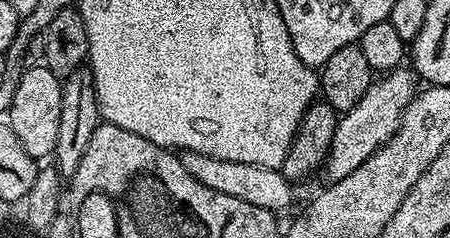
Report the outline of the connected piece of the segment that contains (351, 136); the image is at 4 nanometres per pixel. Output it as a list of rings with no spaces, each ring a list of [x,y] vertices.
[[[400,65],[371,82],[369,89],[365,89],[365,97],[361,97],[361,101],[357,101],[353,109],[342,112],[335,124],[331,152],[327,154],[327,161],[321,168],[322,174],[327,174],[328,184],[341,181],[341,177],[349,177],[349,173],[353,173],[357,165],[364,163],[377,148],[393,138],[403,123],[405,109],[415,100],[415,83],[417,84],[417,76],[414,70]]]

